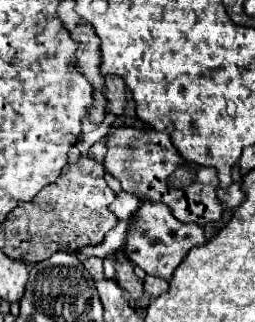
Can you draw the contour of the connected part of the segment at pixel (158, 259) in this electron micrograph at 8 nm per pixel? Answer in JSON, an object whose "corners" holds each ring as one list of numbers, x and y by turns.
{"corners":[[145,201,139,205,139,209,129,219,125,255,133,265,139,265,147,275,155,275,155,277,169,281,177,265,189,253,189,249,195,245,203,245,203,243,205,243,205,233,199,225,181,223,173,217,167,205]]}

